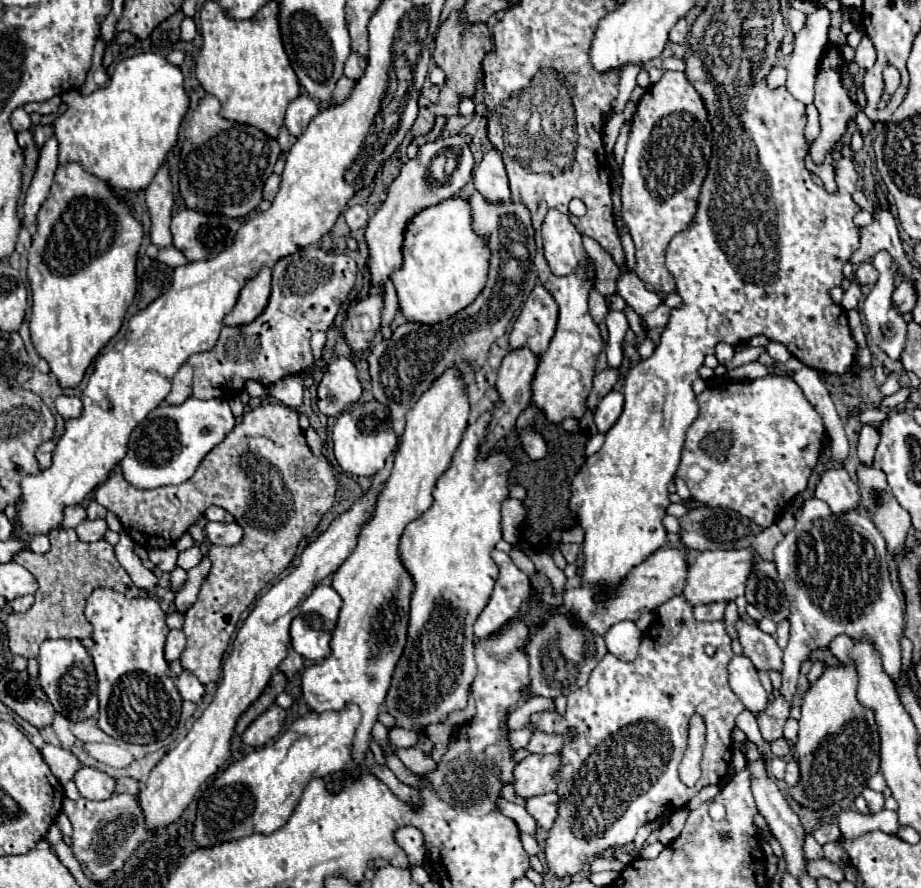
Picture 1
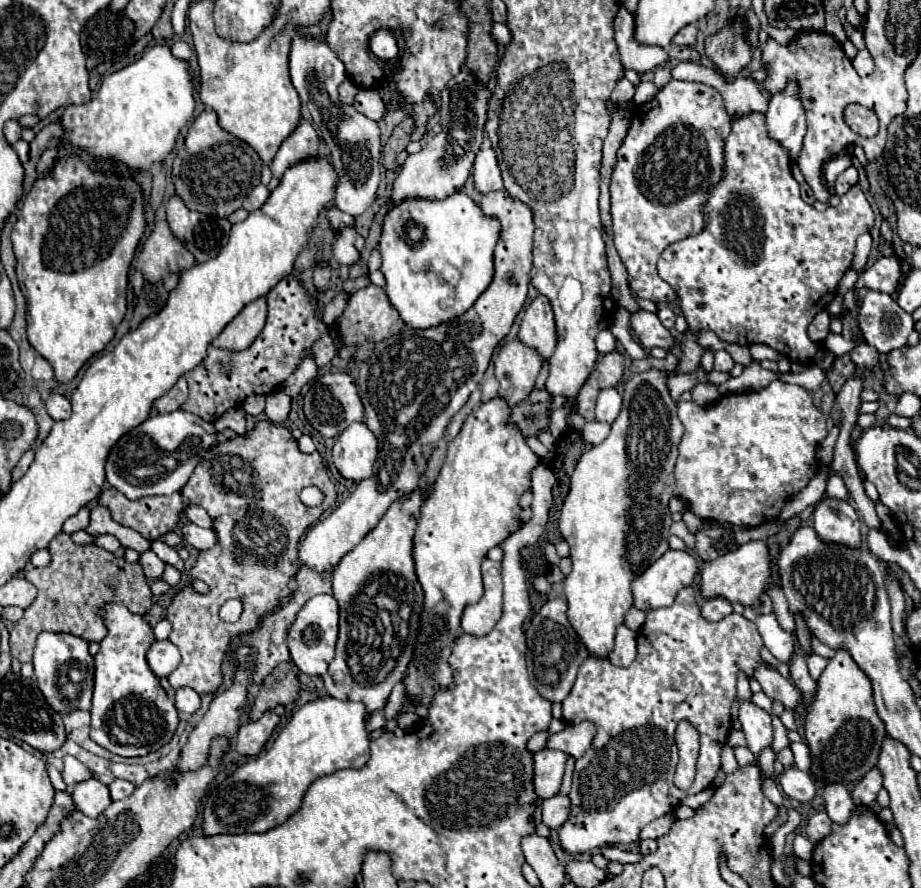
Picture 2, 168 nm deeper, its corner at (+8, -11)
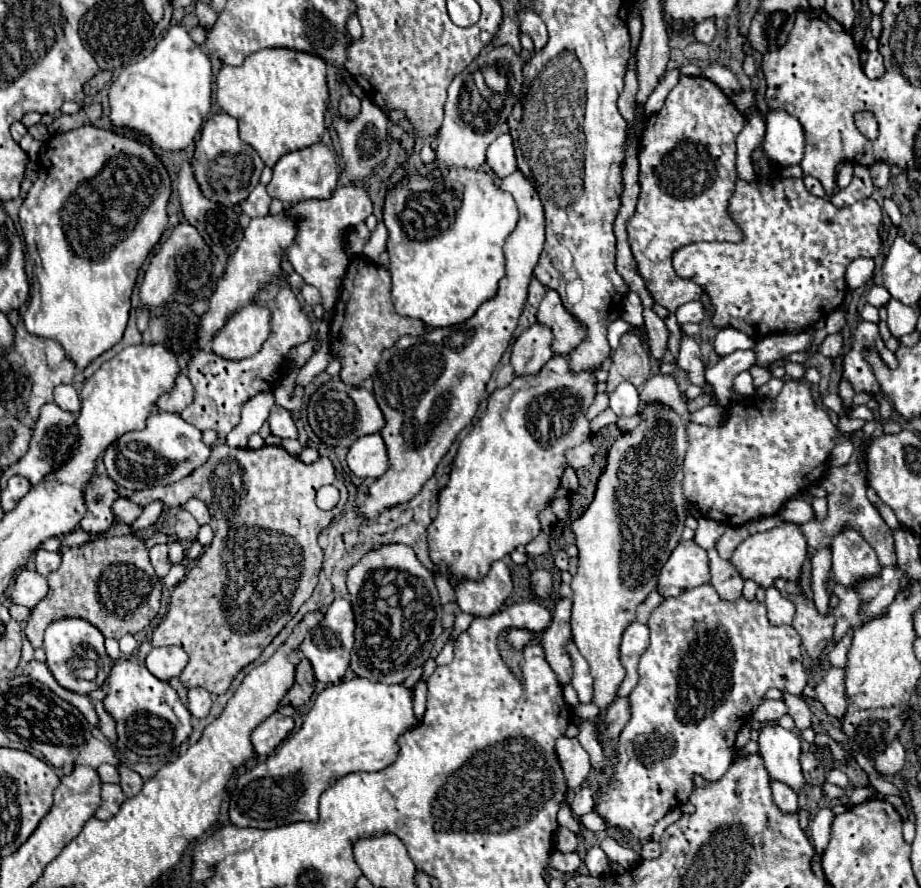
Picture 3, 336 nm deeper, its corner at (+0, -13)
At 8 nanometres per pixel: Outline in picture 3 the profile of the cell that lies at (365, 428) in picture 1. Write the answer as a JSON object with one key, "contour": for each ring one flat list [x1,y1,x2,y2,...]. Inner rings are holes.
{"contour":[[378,433,360,437,350,447,350,451,346,455,346,463,356,477,378,479,380,475,386,473,386,469,390,465,388,455,386,455,384,439]]}

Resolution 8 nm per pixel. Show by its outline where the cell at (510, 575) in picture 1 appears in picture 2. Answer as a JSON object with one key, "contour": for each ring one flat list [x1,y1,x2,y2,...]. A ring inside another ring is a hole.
{"contour":[[484,559,482,577,484,577,484,597,476,605,468,605,462,615,462,629,468,635,484,637,494,629,502,617,502,565,498,561]]}

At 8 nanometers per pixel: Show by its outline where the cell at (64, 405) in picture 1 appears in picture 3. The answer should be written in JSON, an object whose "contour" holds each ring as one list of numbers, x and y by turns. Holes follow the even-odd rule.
{"contour":[[66,383,58,385,54,389,54,401,64,411,80,411,80,397,78,397,78,391,72,385,66,385]]}

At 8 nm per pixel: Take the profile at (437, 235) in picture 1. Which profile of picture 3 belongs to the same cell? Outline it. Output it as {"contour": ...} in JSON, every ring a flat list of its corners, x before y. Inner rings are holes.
{"contour":[[424,163,420,169,416,169,410,177,404,177,402,181,398,181,394,185,394,189,386,195,386,205,384,205,384,225,388,227,388,253,390,253,390,275,392,275,392,301,394,301,394,309,398,315,404,317,414,317,424,321,428,327,452,327,458,325,466,319,470,319,476,309,486,303,488,299,492,299,498,291,498,283,500,279,506,275,506,263,504,263,504,241,508,239,508,235,514,231,516,223,518,223,518,211,516,211,516,203,512,199,512,195,508,191,502,191,496,181,494,175,484,171,484,169,458,169,458,167,450,167,448,173,444,177,430,177,430,171,436,169,436,163]]}

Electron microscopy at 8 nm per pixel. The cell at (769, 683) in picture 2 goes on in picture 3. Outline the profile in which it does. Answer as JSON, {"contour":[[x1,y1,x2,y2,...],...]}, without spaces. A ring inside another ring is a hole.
{"contour":[[784,693,784,699,786,699,786,705,788,705,788,715,796,723,796,729,800,729,800,731,808,729,810,723,812,723,812,713,810,713,810,707,804,701,804,697,796,697,796,695,786,695]]}

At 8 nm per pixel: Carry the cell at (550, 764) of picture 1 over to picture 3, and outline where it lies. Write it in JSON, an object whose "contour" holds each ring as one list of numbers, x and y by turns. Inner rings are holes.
{"contour":[[560,737,556,741,556,751,566,775,566,783,568,789,576,789,582,785,582,781,588,777,590,773,590,757,584,751,584,747,580,745,578,739,570,739,570,737]]}

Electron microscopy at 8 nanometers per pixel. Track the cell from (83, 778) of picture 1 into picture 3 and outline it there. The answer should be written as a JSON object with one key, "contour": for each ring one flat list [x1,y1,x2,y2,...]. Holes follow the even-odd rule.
{"contour":[[104,783,102,785,102,805,98,807,96,811,96,817,98,819,110,819,118,813,120,805,124,803,124,793,120,789,120,785,114,785,114,783]]}

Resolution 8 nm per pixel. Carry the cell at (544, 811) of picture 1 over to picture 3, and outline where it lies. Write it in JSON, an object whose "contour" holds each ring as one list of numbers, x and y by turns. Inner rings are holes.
{"contour":[[582,787,582,789,572,797,570,807,572,807,572,813,578,815,578,817,594,811,594,793,592,793,592,789]]}

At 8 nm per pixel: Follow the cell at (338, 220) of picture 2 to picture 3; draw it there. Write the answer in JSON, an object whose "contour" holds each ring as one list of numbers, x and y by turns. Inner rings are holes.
{"contour":[[344,185,338,187,330,199,300,201,288,207,288,215,296,223,296,239,288,249,284,249,284,255,294,265,296,273,302,275,308,285,320,291,324,311,334,309,342,277,350,263,350,257,346,255,348,233,358,223,364,223,370,213,372,199,366,185]]}

